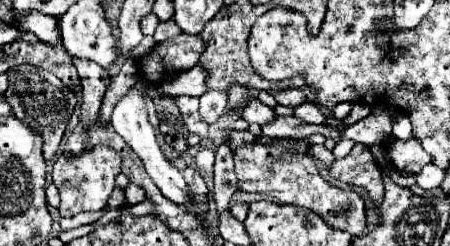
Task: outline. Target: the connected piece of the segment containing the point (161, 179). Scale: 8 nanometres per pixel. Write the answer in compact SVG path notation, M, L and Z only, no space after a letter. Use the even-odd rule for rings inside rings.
M136 82L136 86L120 98L120 102L116 104L114 108L114 114L112 114L112 128L116 130L116 134L120 134L124 138L124 142L142 158L144 162L144 168L148 172L148 176L154 180L154 184L162 190L162 194L174 202L174 204L180 204L184 206L186 202L186 194L188 194L188 186L186 186L186 180L182 178L180 172L176 172L176 168L164 158L158 142L156 142L156 136L154 136L154 130L148 122L148 114L146 114L146 108L144 108L144 100L140 98L140 88L144 86L144 82Z

